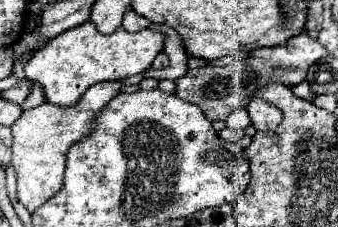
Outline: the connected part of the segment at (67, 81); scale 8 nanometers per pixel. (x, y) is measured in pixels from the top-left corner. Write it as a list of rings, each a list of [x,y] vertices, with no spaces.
[[[85,22],[61,32],[43,48],[39,48],[31,60],[25,62],[25,74],[29,80],[43,88],[47,102],[61,108],[71,108],[79,102],[85,90],[97,82],[123,80],[149,70],[155,56],[163,50],[163,40],[163,34],[149,28],[139,32],[127,32],[119,28],[113,34],[103,36],[97,32],[93,22]]]

